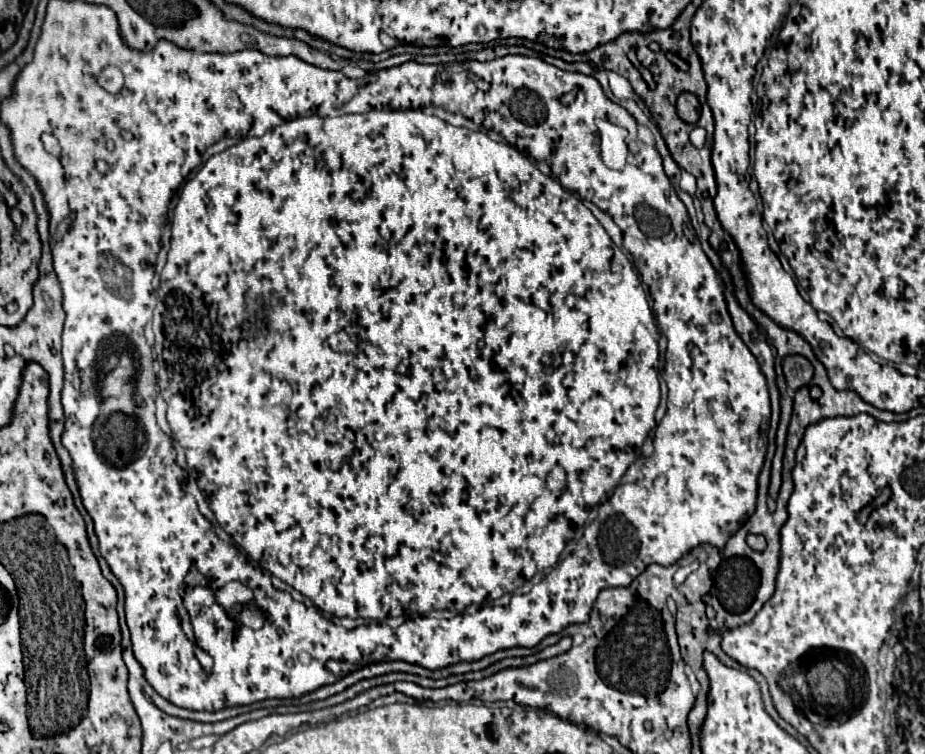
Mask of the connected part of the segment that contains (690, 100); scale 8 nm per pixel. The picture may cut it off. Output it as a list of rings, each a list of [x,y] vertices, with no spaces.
[[[692,92],[680,94],[678,102],[676,102],[676,112],[684,122],[696,124],[698,118],[700,118],[700,102],[698,102],[698,98]]]

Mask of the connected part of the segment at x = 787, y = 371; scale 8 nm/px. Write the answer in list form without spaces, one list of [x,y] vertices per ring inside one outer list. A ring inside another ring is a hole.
[[[786,356],[784,358],[784,376],[792,390],[808,386],[812,380],[812,364],[804,356]]]

